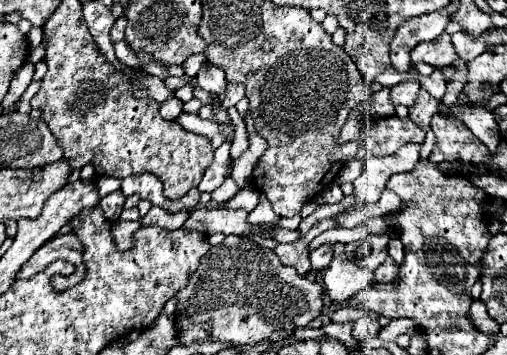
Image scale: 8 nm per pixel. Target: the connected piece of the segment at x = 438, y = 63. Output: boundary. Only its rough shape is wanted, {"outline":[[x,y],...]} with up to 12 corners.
{"outline":[[448,33],[412,49],[412,63],[452,65],[458,53]]}

